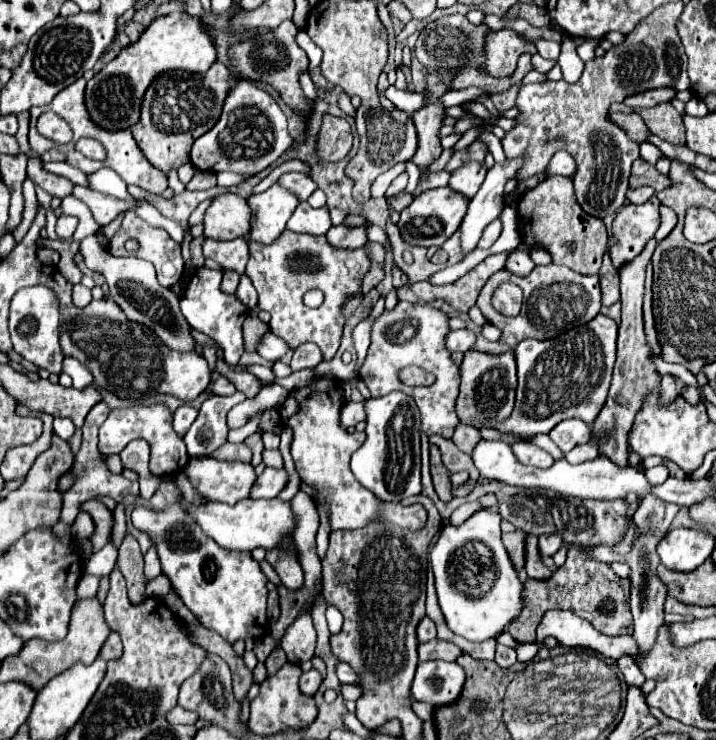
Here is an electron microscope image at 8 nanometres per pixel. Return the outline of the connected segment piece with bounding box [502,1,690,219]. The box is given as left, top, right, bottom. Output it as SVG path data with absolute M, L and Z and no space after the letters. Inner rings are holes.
M682 1L678 3L666 3L652 11L638 27L626 35L624 43L614 45L610 51L606 51L602 57L594 57L586 63L582 77L576 83L566 83L564 79L560 81L542 81L542 83L532 83L524 85L516 97L516 109L520 115L514 119L516 125L512 131L508 131L502 137L502 147L508 159L522 159L522 167L516 173L516 187L505 201L505 205L510 205L513 198L518 195L520 183L538 175L550 157L558 151L564 149L568 151L574 161L576 161L576 173L573 178L575 195L582 209L594 217L606 217L618 213L624 203L626 203L626 191L628 191L628 177L630 177L630 165L634 159L638 159L638 145L626 137L626 133L620 127L614 127L614 123L608 119L608 107L614 101L624 101L628 95L636 95L640 91L650 91L658 87L672 87L676 91L684 91L690 87L688 81L688 71L686 71L686 53L684 45L680 41L680 35L676 31L676 21L682 15Z

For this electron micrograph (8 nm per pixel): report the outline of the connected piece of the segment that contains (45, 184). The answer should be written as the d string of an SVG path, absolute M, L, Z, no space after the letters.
M28 157L28 179L34 181L44 191L48 191L52 197L60 197L60 199L71 195L74 187L72 181L68 181L66 177L46 171L42 165L42 159L38 157Z

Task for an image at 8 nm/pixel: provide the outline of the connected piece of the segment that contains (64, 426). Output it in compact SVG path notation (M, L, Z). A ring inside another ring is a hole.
M56 417L56 419L54 419L54 431L56 431L56 435L60 435L62 439L66 439L66 441L68 441L68 439L74 435L76 427L74 427L74 423L72 423L70 419Z

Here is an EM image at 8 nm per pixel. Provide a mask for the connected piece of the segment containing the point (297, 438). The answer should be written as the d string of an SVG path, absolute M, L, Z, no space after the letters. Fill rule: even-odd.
M322 377L312 379L304 389L292 391L280 409L282 423L294 429L290 453L296 463L296 471L300 479L316 491L318 505L324 507L330 521L330 529L336 531L364 527L378 519L382 523L398 525L400 529L420 531L428 519L426 509L422 505L402 507L394 501L382 501L354 479L350 471L350 455L364 443L364 433L344 431L338 423L340 409L342 401L338 395L336 381L328 381Z

